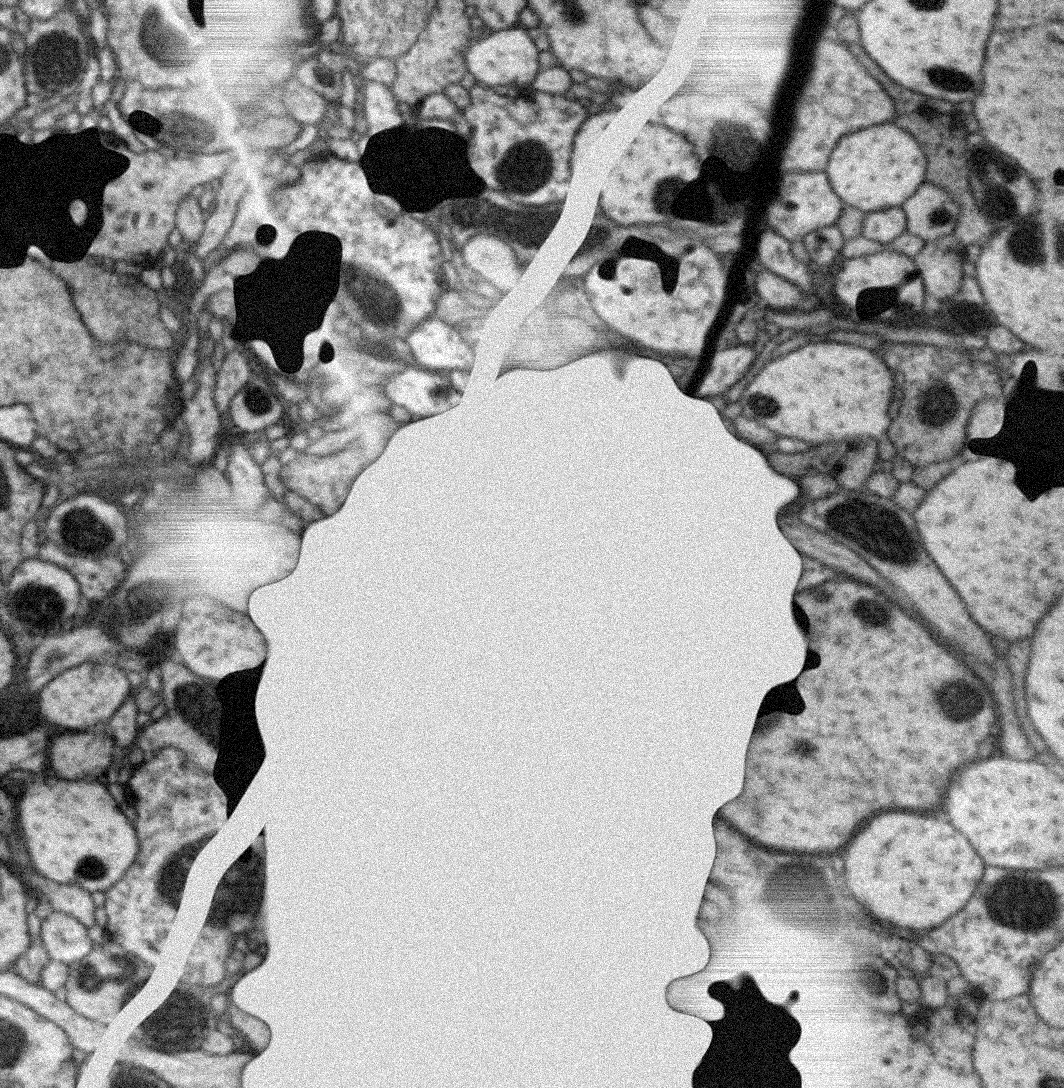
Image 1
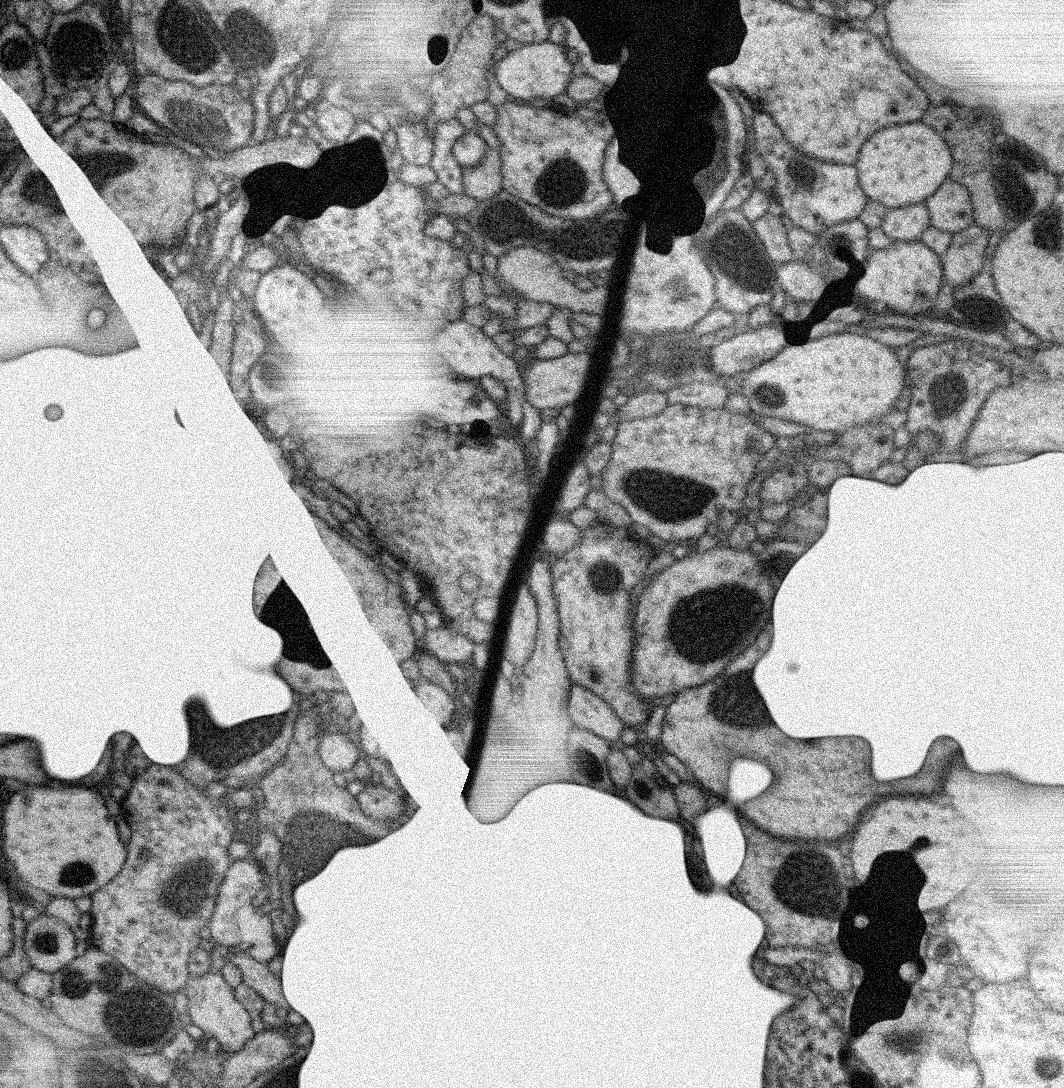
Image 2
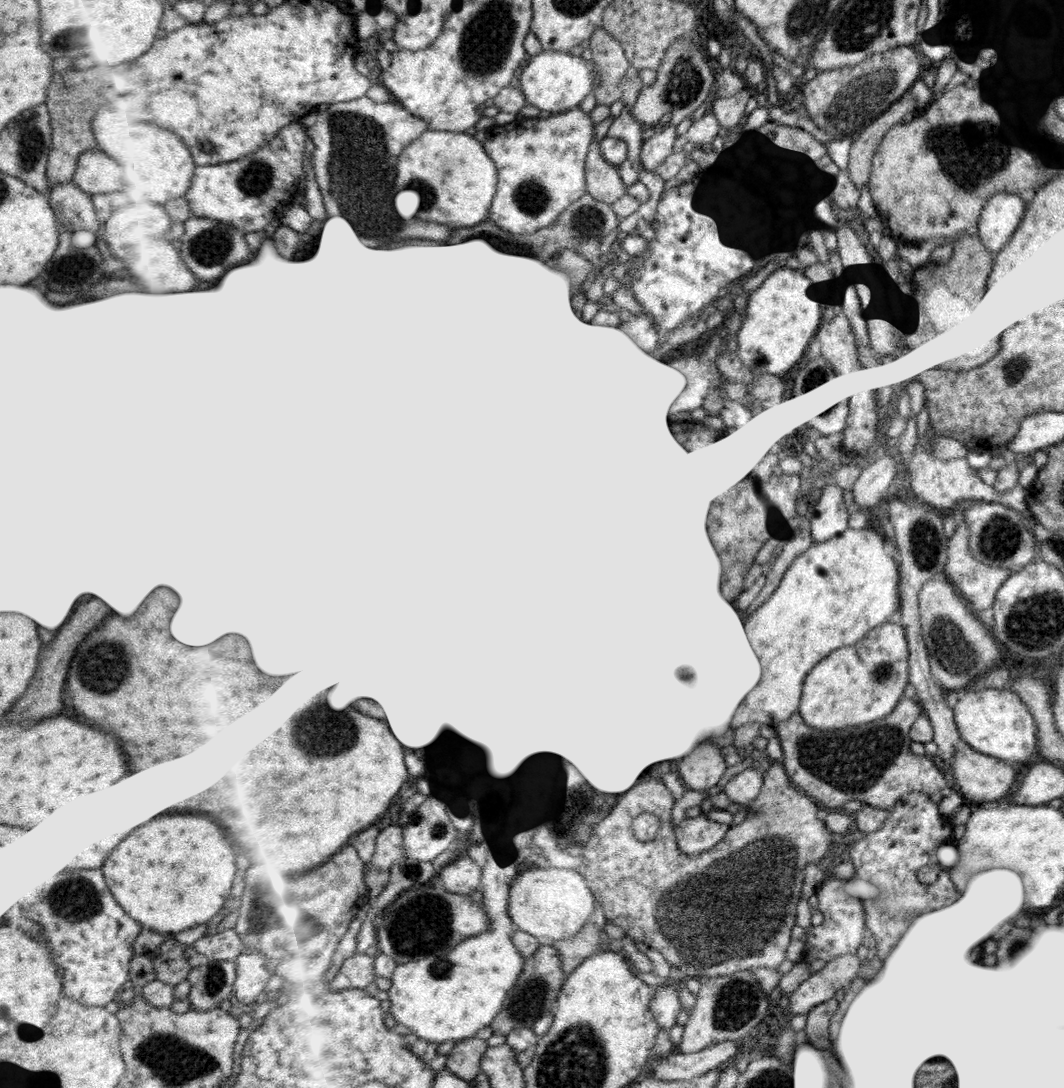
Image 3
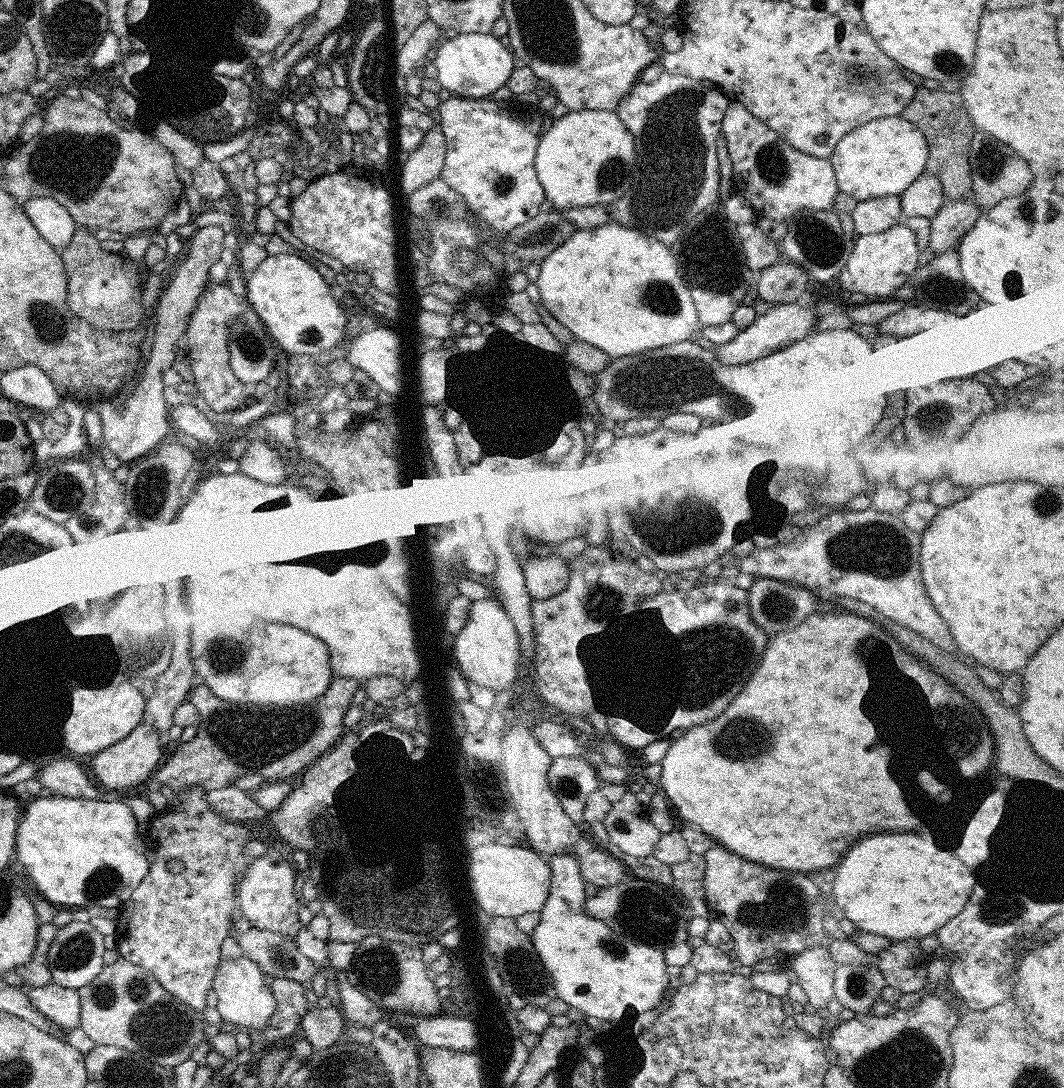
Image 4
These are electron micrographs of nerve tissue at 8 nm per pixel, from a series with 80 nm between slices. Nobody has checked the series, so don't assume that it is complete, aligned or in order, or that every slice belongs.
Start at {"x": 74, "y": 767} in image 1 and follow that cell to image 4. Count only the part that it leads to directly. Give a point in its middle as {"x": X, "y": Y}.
{"x": 128, "y": 764}

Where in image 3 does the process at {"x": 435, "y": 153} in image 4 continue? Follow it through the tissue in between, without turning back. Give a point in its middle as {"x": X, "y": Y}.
{"x": 602, "y": 181}

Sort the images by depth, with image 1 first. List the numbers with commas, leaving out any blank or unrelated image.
1, 2, 3, 4

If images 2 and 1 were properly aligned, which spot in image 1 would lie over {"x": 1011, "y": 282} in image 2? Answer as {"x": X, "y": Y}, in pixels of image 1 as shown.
{"x": 993, "y": 284}

